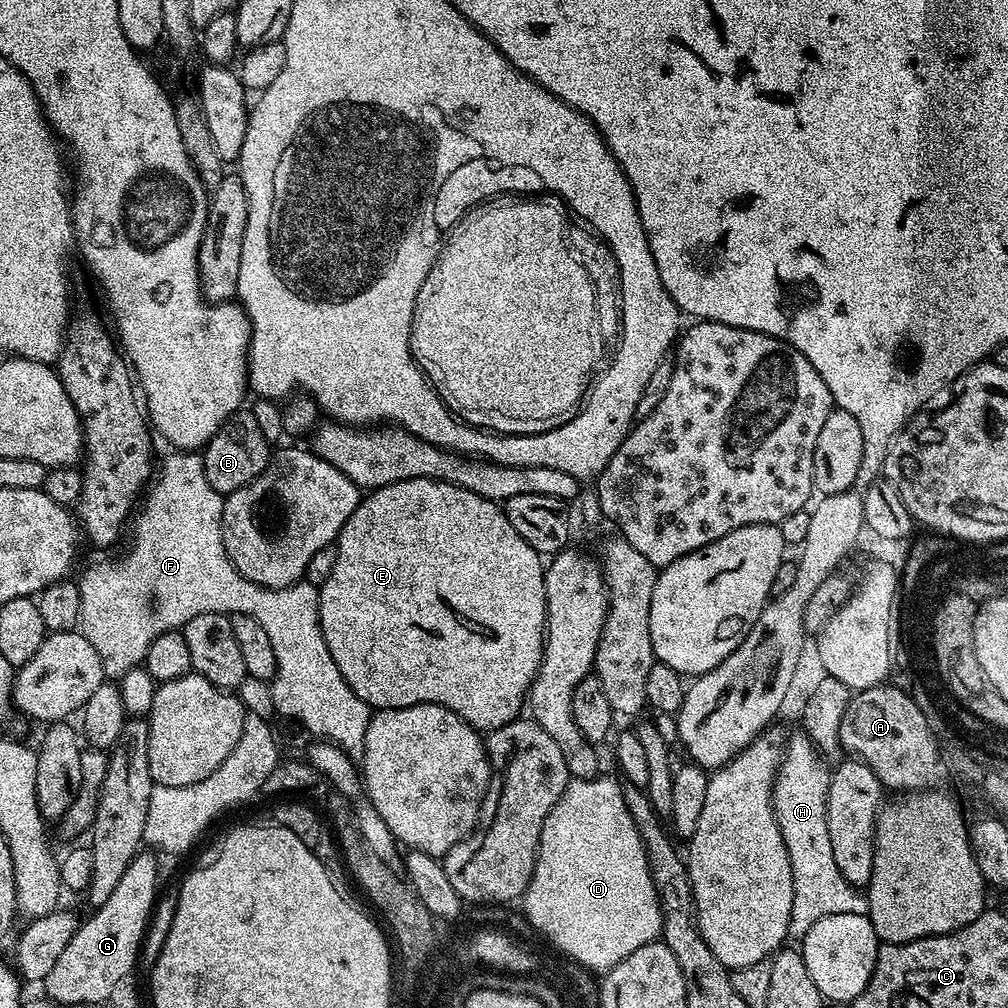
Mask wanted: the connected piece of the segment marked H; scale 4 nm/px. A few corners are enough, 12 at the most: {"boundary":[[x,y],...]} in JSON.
{"boundary":[[789,735],[772,809],[790,854],[789,937],[830,914],[868,915],[834,866],[830,768]]}

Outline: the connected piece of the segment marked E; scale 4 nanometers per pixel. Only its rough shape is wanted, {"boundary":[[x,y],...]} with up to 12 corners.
{"boundary":[[410,478],[346,518],[322,638],[373,710],[484,734],[545,653],[503,507]]}

